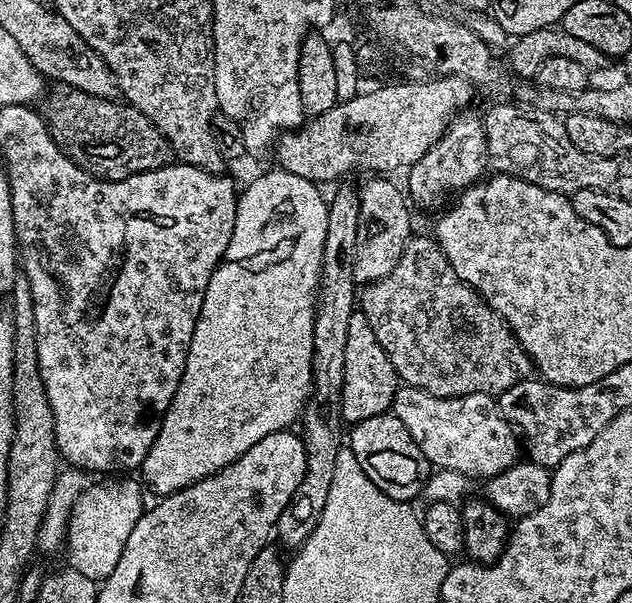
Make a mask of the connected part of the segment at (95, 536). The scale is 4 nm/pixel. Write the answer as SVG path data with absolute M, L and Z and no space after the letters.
M113 477L107 483L88 484L71 510L65 540L68 566L96 583L103 582L113 573L121 550L145 510L144 488L137 479L131 478Z

